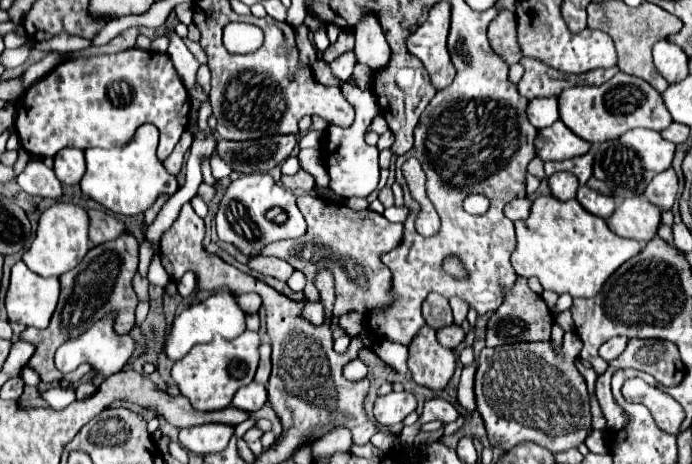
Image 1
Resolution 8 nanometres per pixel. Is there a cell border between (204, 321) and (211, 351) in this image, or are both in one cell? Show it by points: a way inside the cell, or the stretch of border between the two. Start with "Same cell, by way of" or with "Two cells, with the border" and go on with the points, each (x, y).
Two cells, with the border (175, 363), (186, 356), (196, 344), (211, 342), (215, 337), (233, 340), (241, 336), (246, 330)

